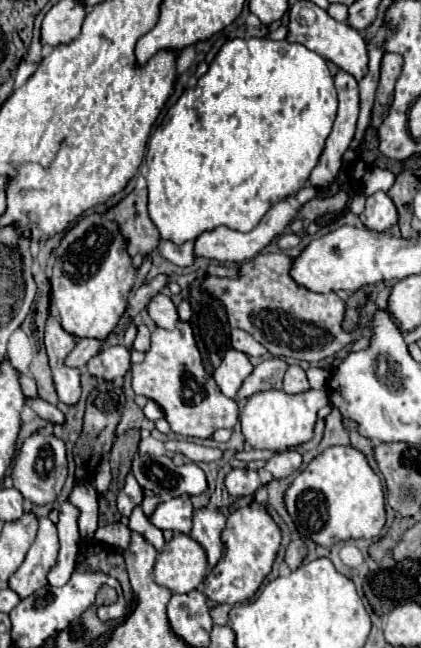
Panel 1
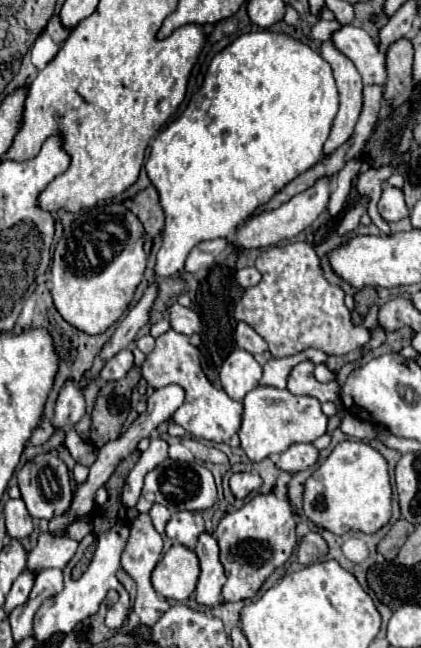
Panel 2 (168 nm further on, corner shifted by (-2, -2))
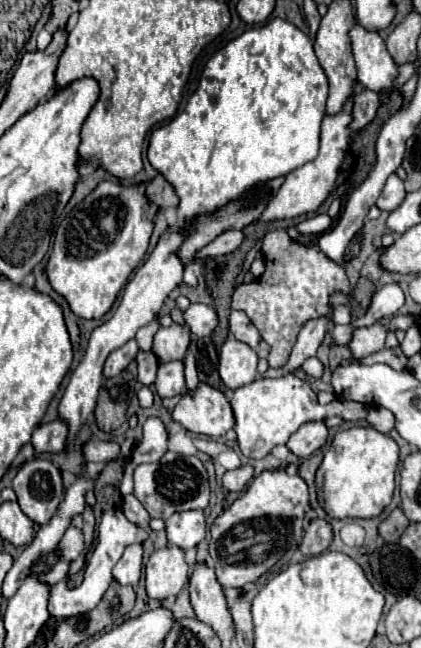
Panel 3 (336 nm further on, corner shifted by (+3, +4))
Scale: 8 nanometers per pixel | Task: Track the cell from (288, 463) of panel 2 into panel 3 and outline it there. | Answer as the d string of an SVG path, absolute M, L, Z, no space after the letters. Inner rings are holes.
M311 421L301 425L299 431L291 435L287 447L299 457L309 457L313 451L321 449L327 443L327 437L329 437L329 429L325 421Z

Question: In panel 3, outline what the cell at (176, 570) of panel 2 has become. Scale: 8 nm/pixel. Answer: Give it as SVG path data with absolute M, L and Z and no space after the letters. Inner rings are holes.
M165 547L151 553L145 565L145 589L151 599L175 597L189 581L189 565L179 547Z

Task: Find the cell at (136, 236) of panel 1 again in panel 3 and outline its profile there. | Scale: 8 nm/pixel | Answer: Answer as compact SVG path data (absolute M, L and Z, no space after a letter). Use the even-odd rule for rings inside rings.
M157 175L157 177L151 181L151 185L147 187L147 197L151 199L151 203L155 203L155 205L161 207L161 209L179 205L179 197L177 197L175 189L171 187L171 183L169 183L163 175Z

